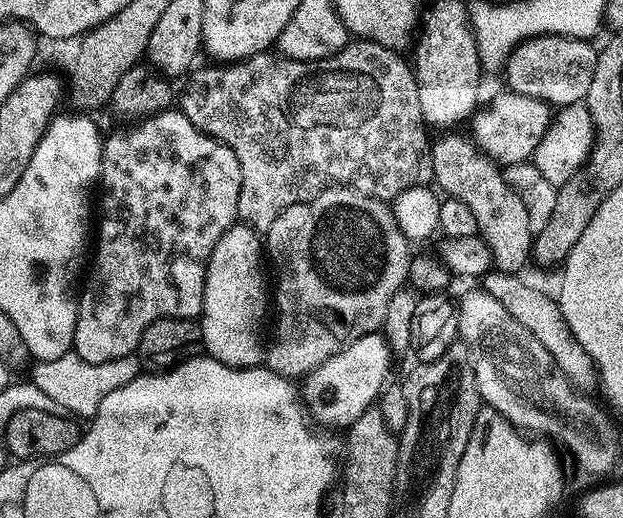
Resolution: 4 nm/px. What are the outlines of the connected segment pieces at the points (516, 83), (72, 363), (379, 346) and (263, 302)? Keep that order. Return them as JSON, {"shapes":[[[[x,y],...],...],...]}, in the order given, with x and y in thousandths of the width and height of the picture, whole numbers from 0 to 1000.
{"shapes":[[[[859,69],[839,77],[822,98],[806,135],[806,147],[815,153],[814,168],[820,176],[864,189],[872,201],[928,201],[942,195],[947,158],[953,158],[960,100],[950,89],[945,79],[923,77],[918,69]]],[[[114,678],[98,691],[69,695],[56,701],[50,712],[50,736],[75,763],[116,792],[120,803],[144,807],[156,795],[164,768],[193,751],[225,722],[223,693],[217,685],[167,701],[141,701],[130,687]]],[[[596,641],[559,664],[486,728],[485,780],[493,801],[526,826],[557,830],[563,819],[575,815],[575,807],[581,807],[589,788],[605,778],[624,732],[623,707],[629,697],[632,685],[610,641]]],[[[392,429],[361,444],[334,500],[327,595],[318,612],[324,672],[371,710],[413,708],[427,687],[424,616],[430,595],[433,602],[433,541],[424,535],[424,510],[427,517],[419,450]]]]}

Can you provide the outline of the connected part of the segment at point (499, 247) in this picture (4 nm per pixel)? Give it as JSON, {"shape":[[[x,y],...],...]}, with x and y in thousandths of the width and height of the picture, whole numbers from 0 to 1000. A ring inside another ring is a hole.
{"shape":[[[713,259],[706,272],[695,276],[690,286],[690,324],[700,338],[698,361],[713,378],[735,382],[735,390],[748,390],[767,429],[767,452],[787,479],[790,517],[799,525],[835,529],[843,521],[841,508],[849,508],[854,490],[854,465],[857,452],[851,444],[851,413],[844,413],[844,398],[838,398],[838,382],[812,351],[806,324],[796,311],[772,293],[750,261],[726,263],[732,259]]]}

